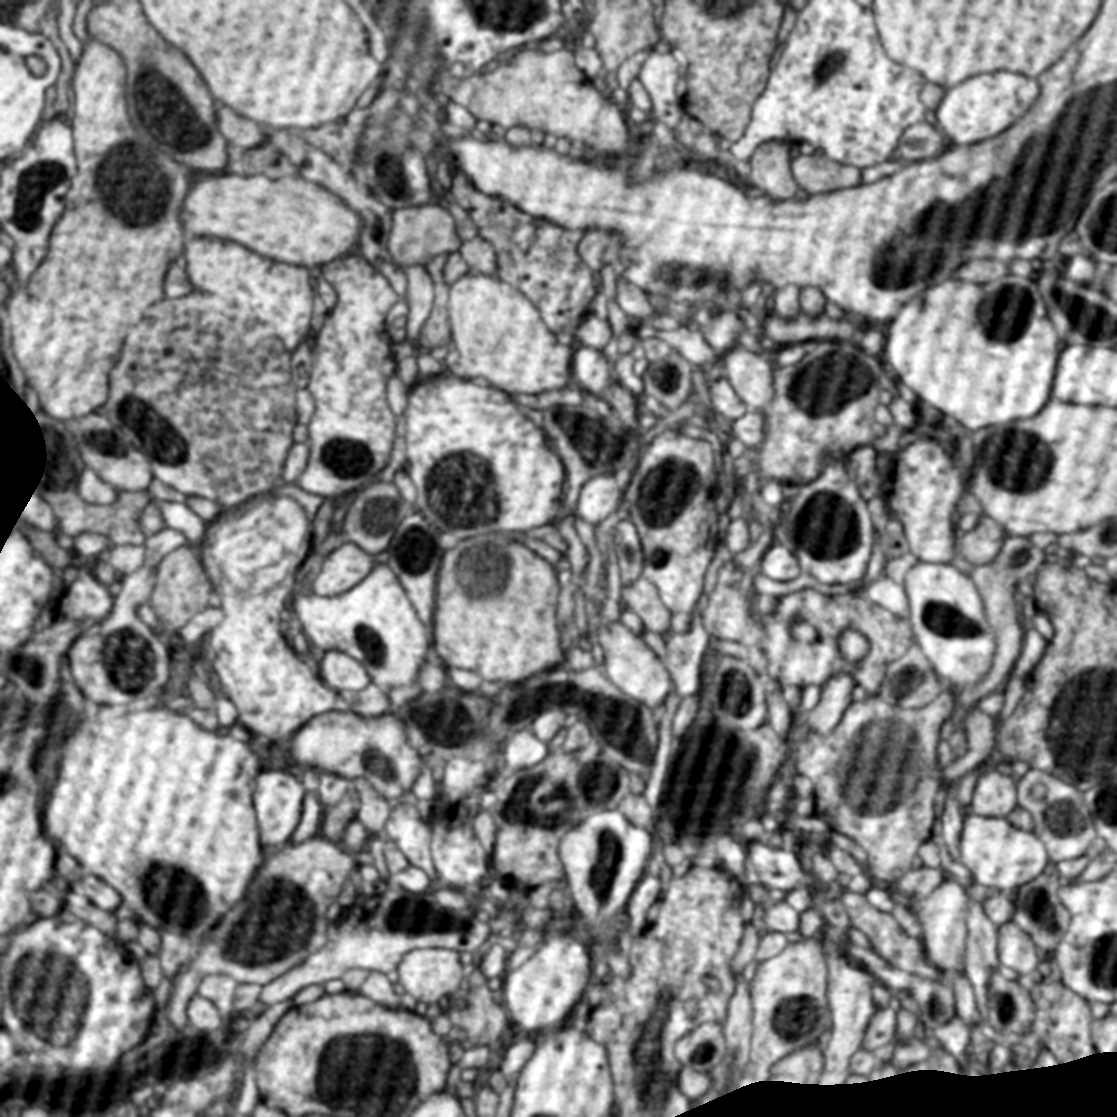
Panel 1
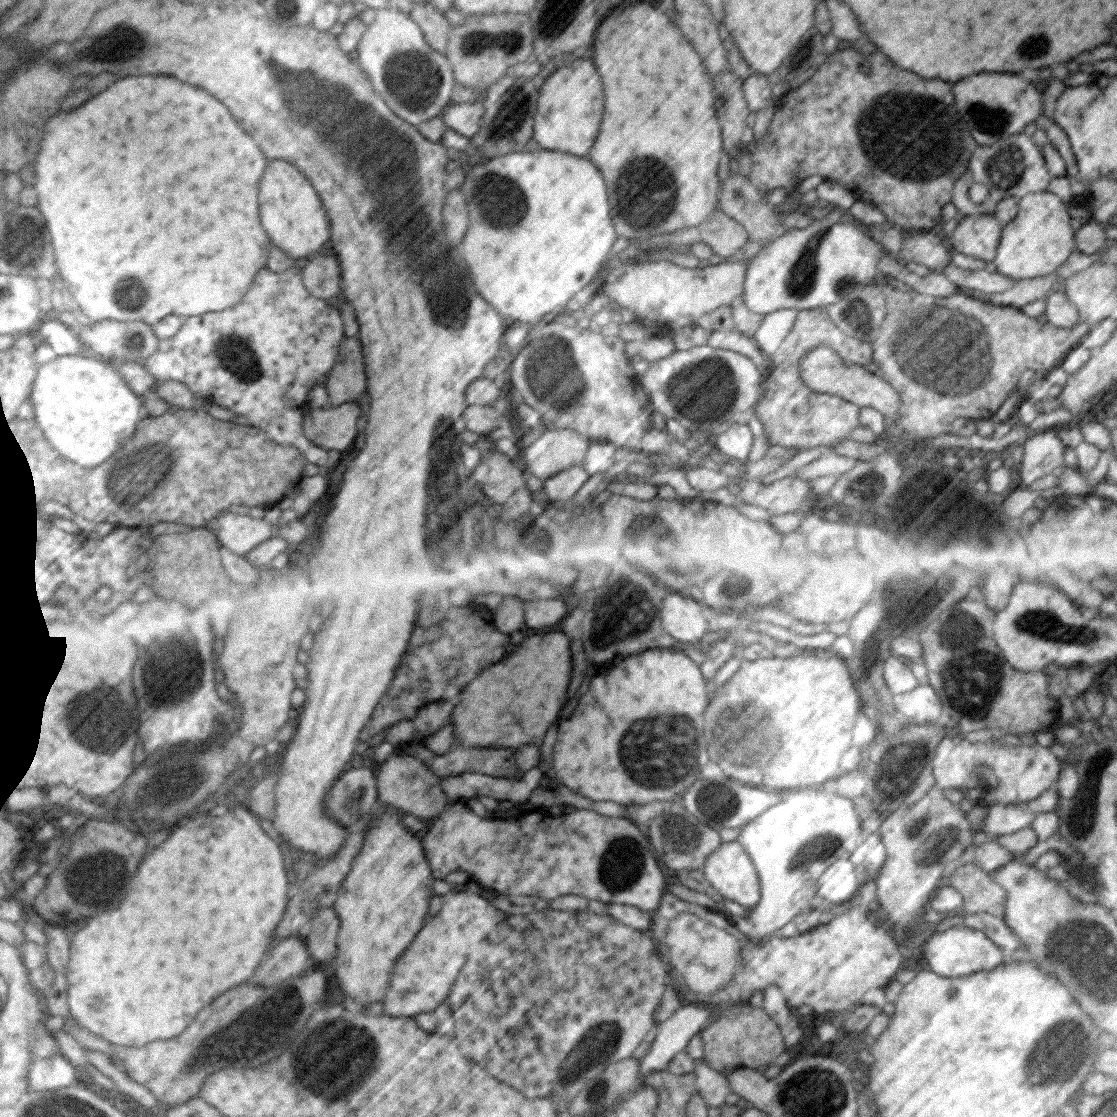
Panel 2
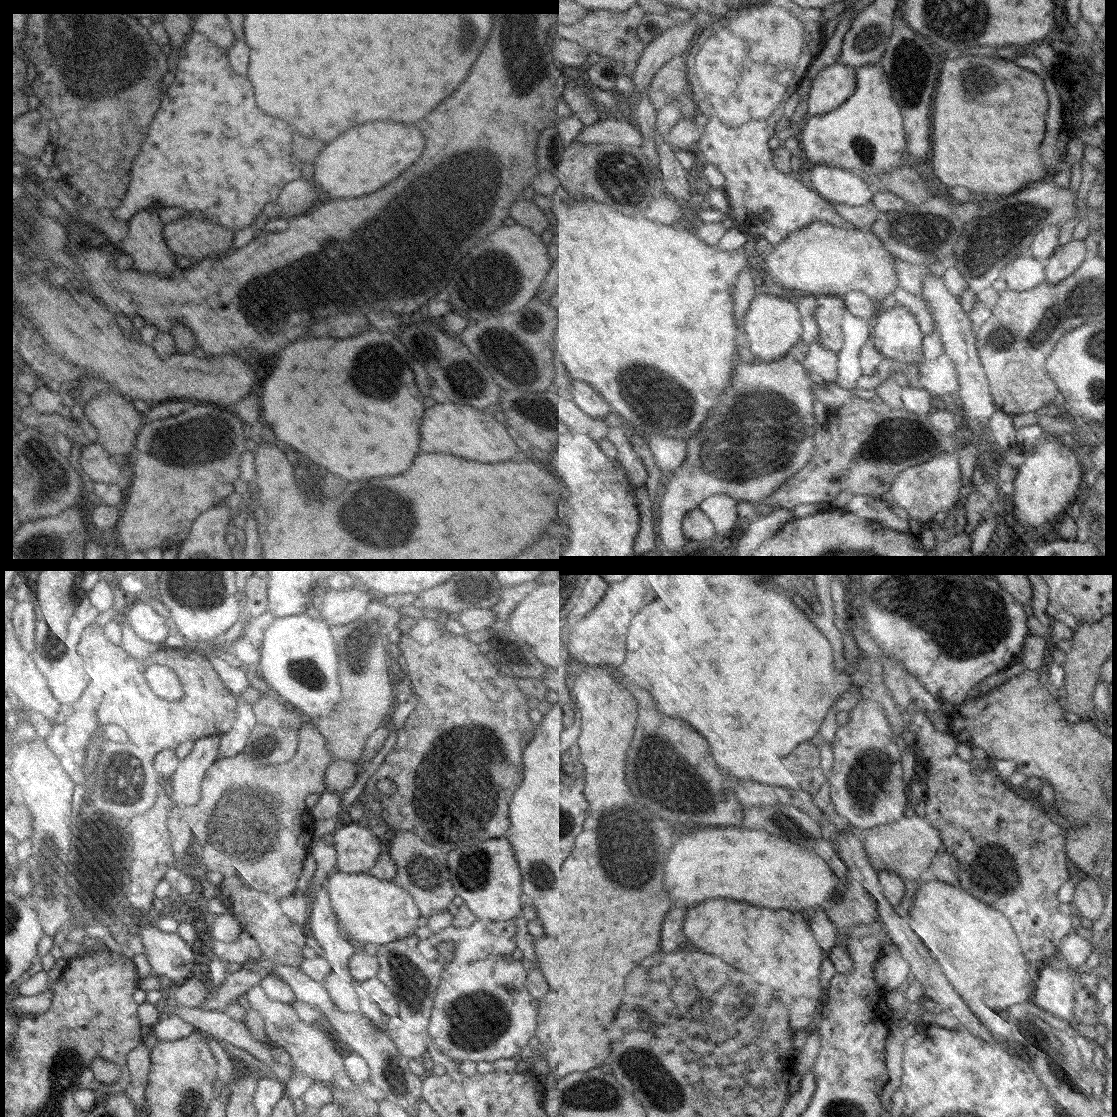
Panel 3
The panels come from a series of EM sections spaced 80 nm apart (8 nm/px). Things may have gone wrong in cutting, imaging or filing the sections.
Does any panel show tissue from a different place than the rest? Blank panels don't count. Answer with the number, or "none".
none

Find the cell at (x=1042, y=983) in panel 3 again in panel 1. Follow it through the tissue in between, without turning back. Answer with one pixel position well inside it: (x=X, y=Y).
(x=591, y=370)

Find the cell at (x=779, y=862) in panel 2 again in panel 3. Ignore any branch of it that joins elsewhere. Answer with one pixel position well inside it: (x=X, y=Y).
(x=865, y=136)

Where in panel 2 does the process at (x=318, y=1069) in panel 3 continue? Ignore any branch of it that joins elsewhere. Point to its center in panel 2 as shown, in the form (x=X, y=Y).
(x=1105, y=364)

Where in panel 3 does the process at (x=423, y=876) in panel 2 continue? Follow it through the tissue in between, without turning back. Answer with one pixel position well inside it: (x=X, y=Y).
(x=751, y=866)

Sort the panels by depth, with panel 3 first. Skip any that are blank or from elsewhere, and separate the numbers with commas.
3, 1, 2

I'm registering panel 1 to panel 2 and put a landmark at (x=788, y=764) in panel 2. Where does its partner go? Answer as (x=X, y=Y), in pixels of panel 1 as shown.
(x=456, y=618)

